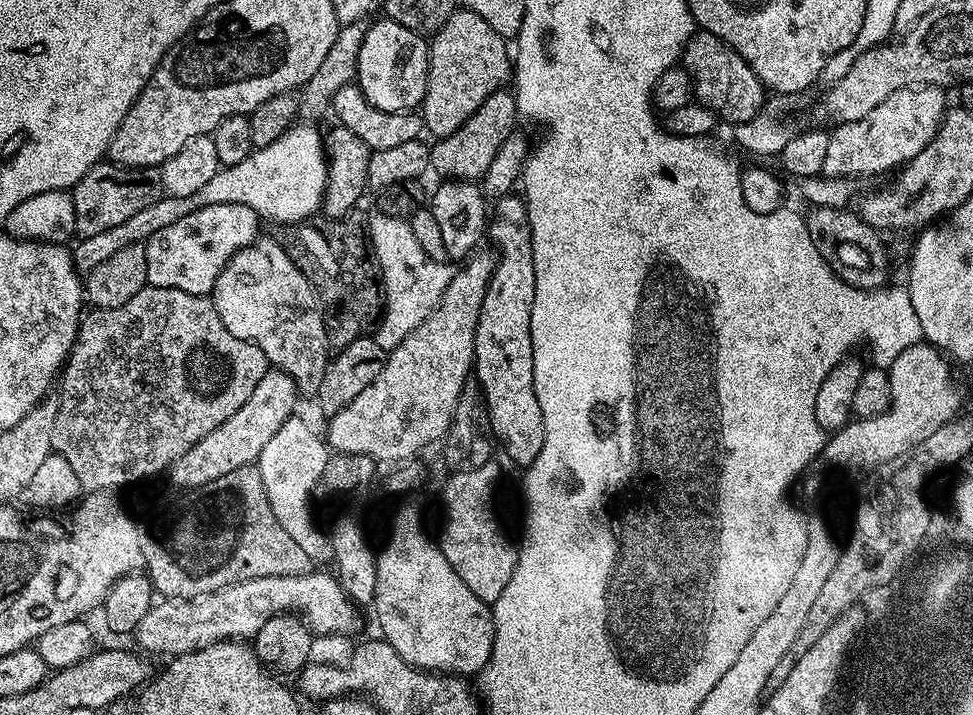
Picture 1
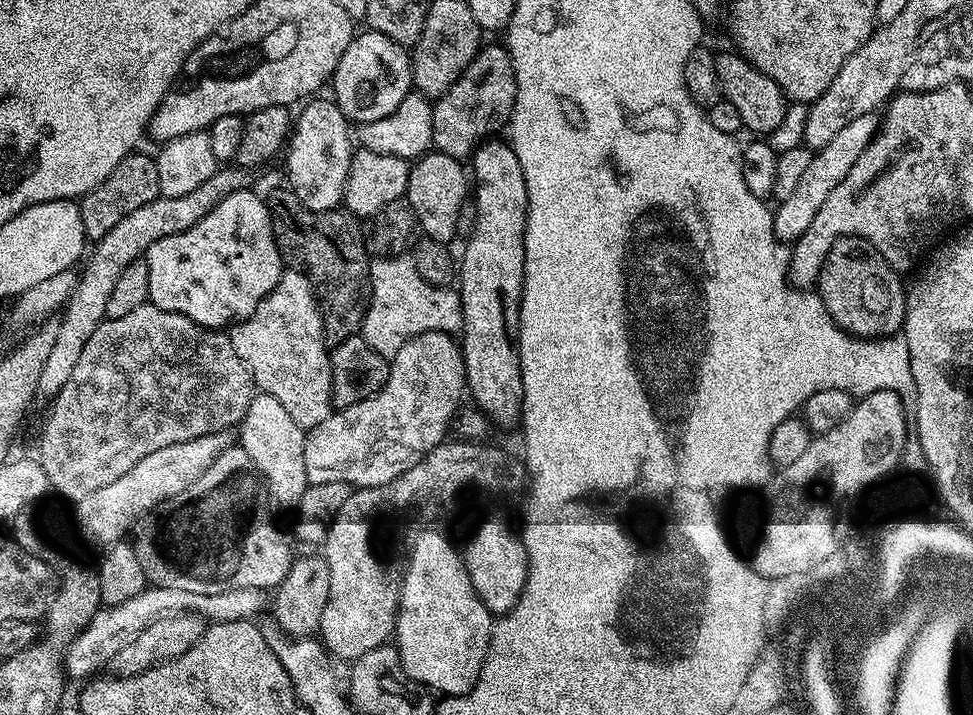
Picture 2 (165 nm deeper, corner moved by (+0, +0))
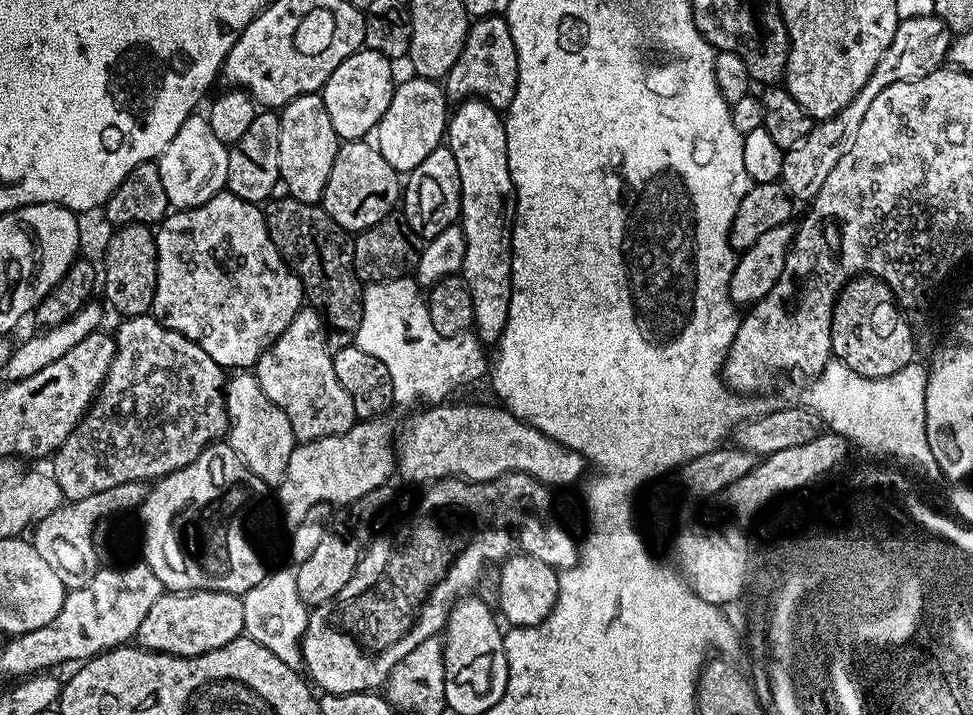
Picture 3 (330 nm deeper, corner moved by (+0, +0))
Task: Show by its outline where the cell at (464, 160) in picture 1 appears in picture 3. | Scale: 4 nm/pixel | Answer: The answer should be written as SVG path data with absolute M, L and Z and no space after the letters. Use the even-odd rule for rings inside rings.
M503 15L482 16L473 19L468 25L466 42L462 54L458 54L458 62L448 71L442 81L442 87L452 102L478 99L485 100L492 108L507 110L514 98L514 90L518 86L518 54L514 50L514 38L510 38L510 26Z

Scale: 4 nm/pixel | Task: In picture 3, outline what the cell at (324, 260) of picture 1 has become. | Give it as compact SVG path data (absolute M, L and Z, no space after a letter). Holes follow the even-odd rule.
M281 197L263 205L268 233L288 267L300 279L305 299L323 316L330 329L325 337L327 348L337 352L352 342L351 334L361 324L364 305L364 286L355 271L353 237L342 226L335 224L320 204Z

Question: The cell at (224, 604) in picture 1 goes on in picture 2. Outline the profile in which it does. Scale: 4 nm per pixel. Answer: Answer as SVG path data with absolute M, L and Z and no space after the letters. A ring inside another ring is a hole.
M148 586L134 598L129 598L121 605L101 607L99 612L84 629L74 638L64 655L64 671L79 682L95 677L100 667L111 665L114 654L124 649L129 642L142 630L150 626L159 616L167 616L174 612L194 612L204 617L205 621L217 624L218 622L238 622L252 620L260 611L265 611L263 588L247 588L246 590L224 590L222 594L194 594L188 590L174 590L173 588L157 588Z

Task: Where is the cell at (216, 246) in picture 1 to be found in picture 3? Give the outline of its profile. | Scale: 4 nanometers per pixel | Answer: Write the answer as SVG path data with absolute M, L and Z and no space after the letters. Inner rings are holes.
M227 190L197 208L173 211L155 229L158 282L151 315L164 328L190 338L225 370L248 370L276 337L294 322L305 303L304 287L275 248L259 207Z

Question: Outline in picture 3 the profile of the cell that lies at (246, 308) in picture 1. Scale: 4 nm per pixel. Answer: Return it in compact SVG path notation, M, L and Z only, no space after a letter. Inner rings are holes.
M311 306L301 307L300 312L282 330L282 334L272 341L272 345L263 352L254 365L254 375L258 386L290 418L292 433L296 435L297 441L317 440L327 436L337 436L346 430L350 430L353 424L357 423L358 417L354 410L354 402L350 402L350 394L346 394L346 389L342 387L342 382L338 382L338 374L334 374L333 352L327 348L326 323L323 316Z

